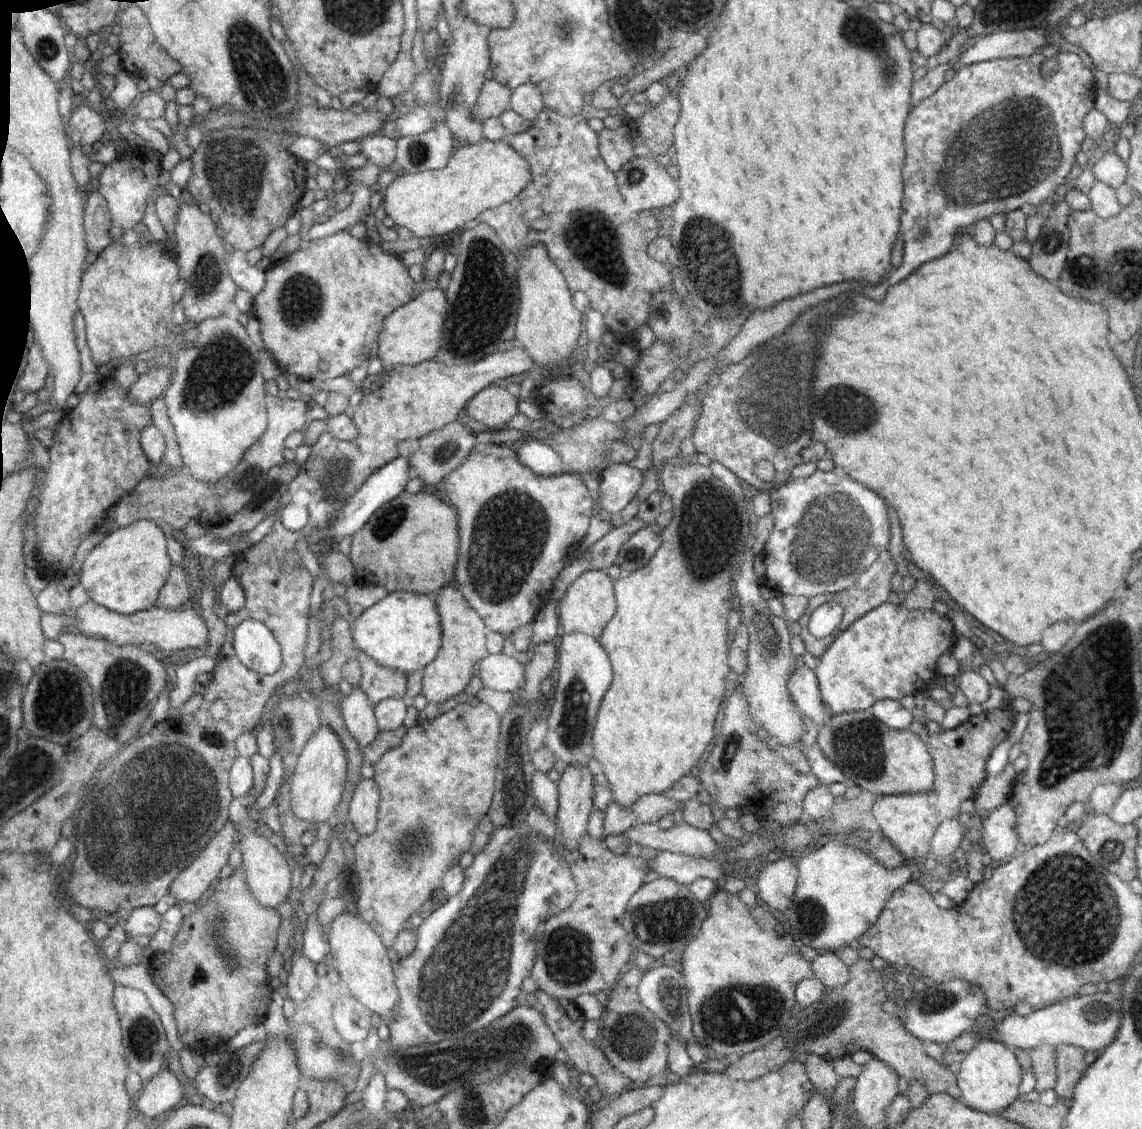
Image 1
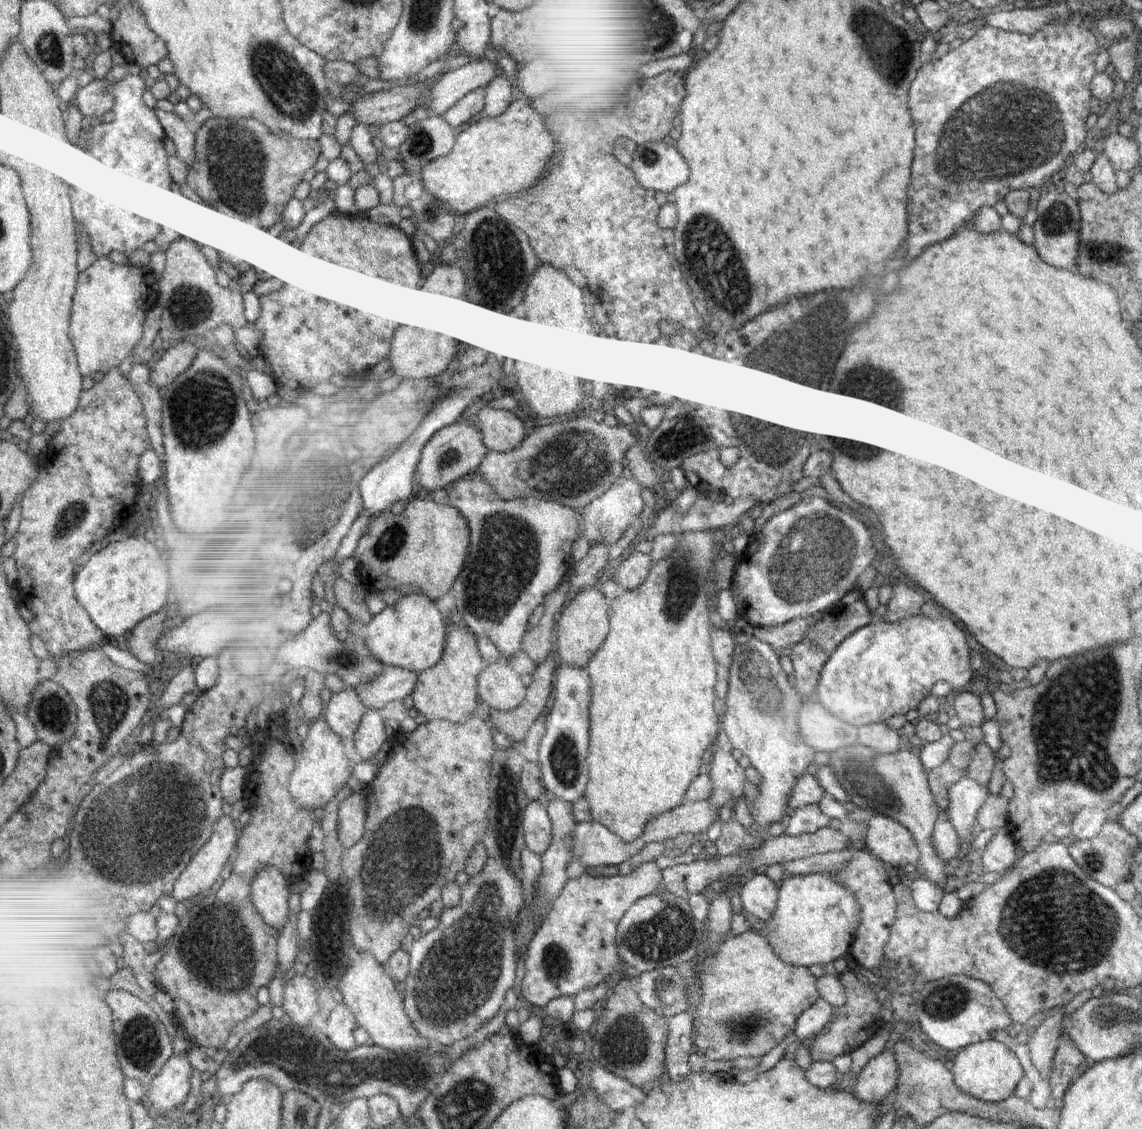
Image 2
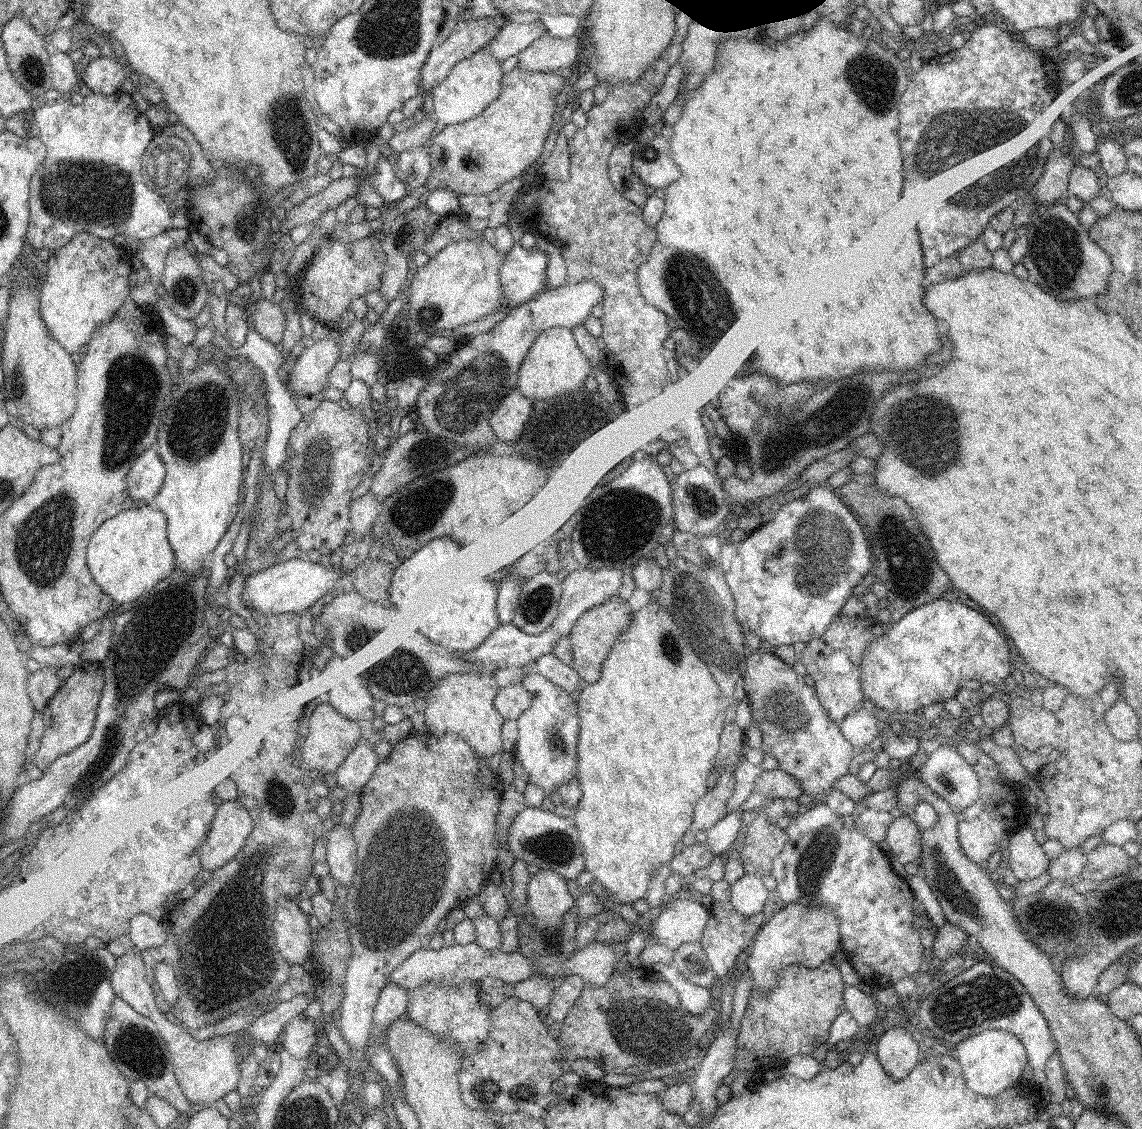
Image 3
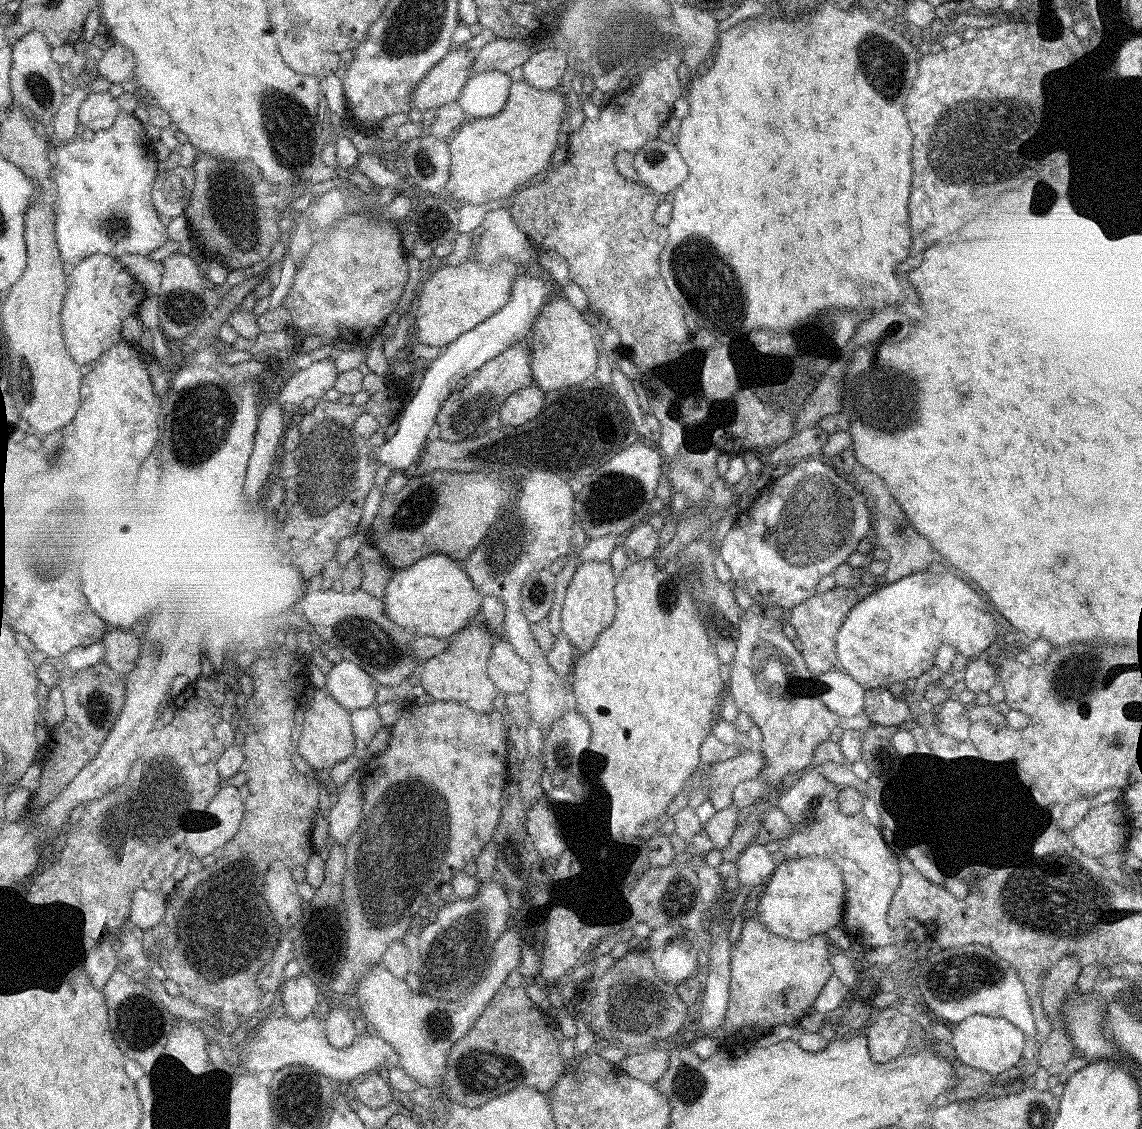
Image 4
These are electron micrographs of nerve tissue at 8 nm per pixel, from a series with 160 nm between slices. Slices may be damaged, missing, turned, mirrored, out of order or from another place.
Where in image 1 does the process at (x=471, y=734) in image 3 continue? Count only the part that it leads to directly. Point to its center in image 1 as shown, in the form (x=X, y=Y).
(x=463, y=632)

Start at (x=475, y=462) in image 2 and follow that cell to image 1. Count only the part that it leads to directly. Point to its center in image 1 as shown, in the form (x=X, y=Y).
(x=439, y=455)

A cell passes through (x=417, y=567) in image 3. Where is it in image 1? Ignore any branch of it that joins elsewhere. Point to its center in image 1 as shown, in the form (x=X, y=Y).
(x=403, y=631)

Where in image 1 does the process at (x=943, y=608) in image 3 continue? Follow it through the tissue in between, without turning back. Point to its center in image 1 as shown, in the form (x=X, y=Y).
(x=891, y=652)

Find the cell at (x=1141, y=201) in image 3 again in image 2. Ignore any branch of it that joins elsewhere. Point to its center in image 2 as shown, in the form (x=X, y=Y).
(x=1122, y=153)

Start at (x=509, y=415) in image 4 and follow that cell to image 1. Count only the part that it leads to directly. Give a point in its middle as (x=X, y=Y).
(x=495, y=407)

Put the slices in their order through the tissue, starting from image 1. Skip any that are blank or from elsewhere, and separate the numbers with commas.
1, 2, 4, 3

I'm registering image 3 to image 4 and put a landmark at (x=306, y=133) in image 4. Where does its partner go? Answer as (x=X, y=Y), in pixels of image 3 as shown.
(x=298, y=106)

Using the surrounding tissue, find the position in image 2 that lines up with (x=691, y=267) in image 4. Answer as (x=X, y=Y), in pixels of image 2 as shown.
(x=694, y=261)

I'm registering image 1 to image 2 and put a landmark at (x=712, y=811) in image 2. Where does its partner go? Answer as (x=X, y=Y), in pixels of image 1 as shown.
(x=718, y=793)

